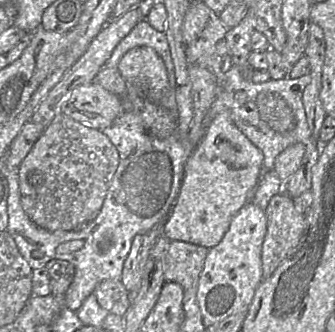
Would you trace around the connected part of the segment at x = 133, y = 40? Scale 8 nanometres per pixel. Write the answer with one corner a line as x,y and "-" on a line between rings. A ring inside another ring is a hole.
143,19
120,41
103,67
117,69
122,57
128,51
137,47
152,48
159,55
166,67
170,89
173,89
176,85
176,78
167,37
163,32
158,32

